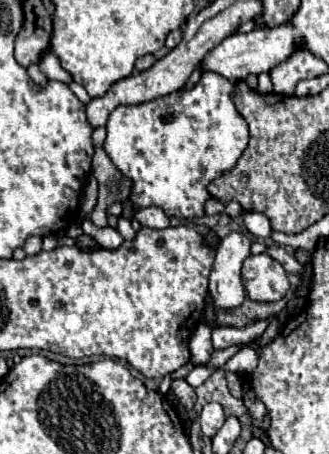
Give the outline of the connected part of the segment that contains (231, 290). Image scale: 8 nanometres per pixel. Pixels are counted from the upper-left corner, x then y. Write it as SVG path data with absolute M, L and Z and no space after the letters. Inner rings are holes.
M230 231L216 249L216 259L210 273L210 295L216 307L232 309L246 299L240 269L250 255L250 239L244 233Z

